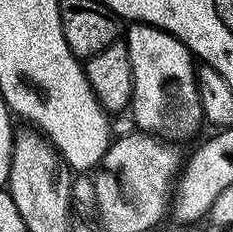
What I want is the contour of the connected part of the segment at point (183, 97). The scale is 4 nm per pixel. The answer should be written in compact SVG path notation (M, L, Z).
M131 23L125 29L125 44L129 51L129 63L133 67L133 95L129 114L135 120L134 128L160 138L165 142L184 143L204 124L203 108L195 83L196 58L173 35L163 29L142 23Z

